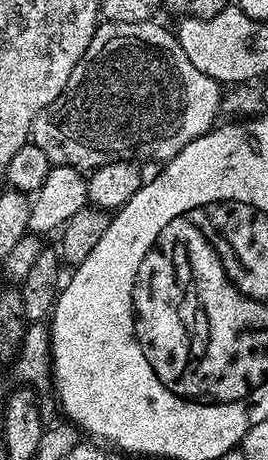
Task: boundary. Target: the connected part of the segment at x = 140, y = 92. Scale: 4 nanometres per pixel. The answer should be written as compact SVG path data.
M148 20L137 23L100 21L98 31L91 41L91 49L87 51L87 55L73 68L73 72L69 76L69 84L65 84L61 96L57 96L57 100L53 100L53 104L49 104L44 108L37 116L37 120L33 120L31 125L30 141L37 148L41 148L41 152L45 152L45 156L52 166L73 166L76 170L90 172L97 169L98 166L104 166L110 162L134 159L136 157L135 153L144 154L145 157L159 162L158 164L166 164L170 158L177 156L177 152L181 152L181 148L185 148L185 144L189 144L195 138L200 138L202 134L206 134L208 130L216 125L217 119L215 117L219 118L221 114L220 83L214 82L209 76L205 76L205 72L200 72L191 63L189 56L185 56L185 48L179 43L178 37L172 31L170 34L157 21Z

